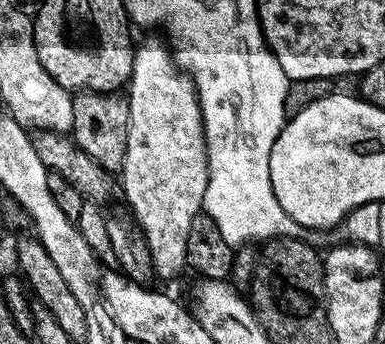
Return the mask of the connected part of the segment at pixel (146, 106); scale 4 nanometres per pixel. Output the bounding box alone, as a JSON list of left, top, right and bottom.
[120,38,208,279]

